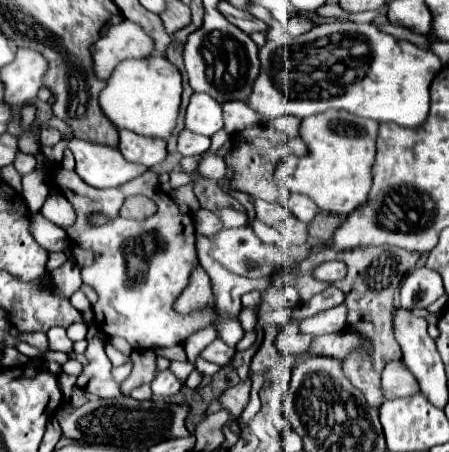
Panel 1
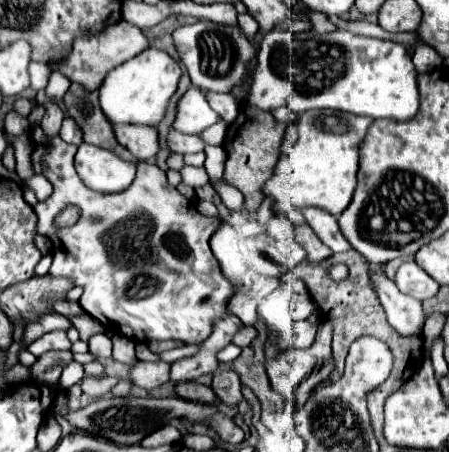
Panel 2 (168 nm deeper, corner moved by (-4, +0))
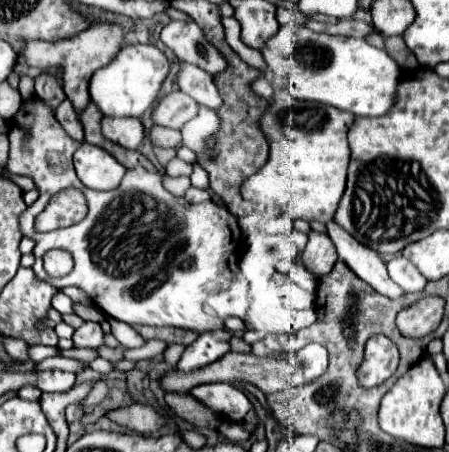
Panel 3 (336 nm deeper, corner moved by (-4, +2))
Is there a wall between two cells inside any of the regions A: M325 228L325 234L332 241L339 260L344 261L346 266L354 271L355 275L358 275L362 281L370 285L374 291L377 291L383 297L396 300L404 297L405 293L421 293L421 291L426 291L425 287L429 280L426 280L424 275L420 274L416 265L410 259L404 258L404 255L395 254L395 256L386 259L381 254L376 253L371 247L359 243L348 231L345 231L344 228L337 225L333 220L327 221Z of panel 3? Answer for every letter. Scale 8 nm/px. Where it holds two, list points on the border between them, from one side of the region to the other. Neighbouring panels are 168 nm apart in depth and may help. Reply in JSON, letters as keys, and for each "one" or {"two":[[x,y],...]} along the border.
{"A":{"two":[[386,259],[386,270],[390,278],[405,292]]}}

